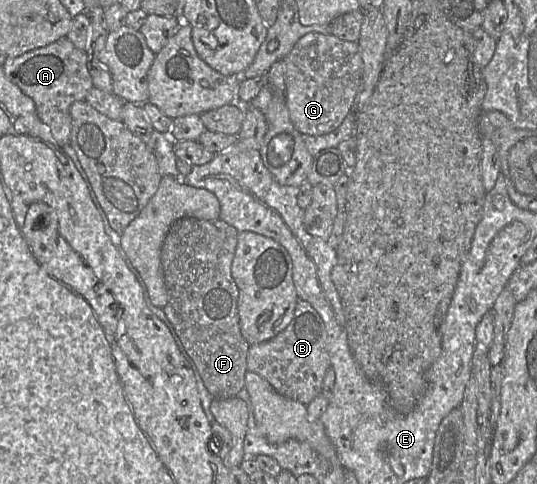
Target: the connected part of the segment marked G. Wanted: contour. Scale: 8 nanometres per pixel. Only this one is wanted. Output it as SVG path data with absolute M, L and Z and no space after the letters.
M310 32L297 41L283 61L286 104L295 129L309 136L321 136L337 129L362 87L364 65L358 42Z

